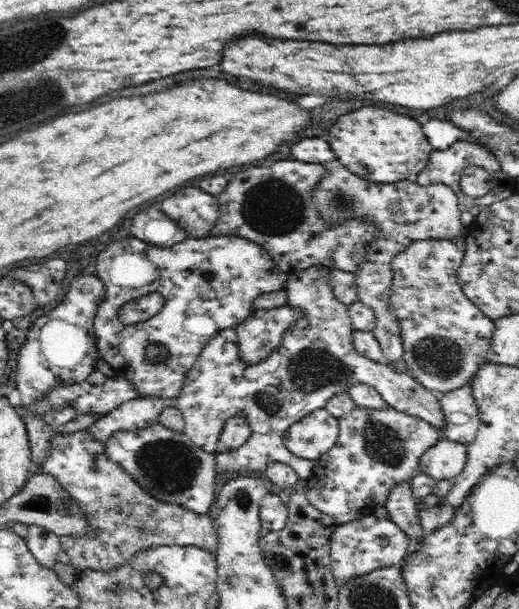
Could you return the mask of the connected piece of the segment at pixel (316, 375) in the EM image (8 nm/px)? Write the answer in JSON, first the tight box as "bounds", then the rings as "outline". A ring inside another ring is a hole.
{"bounds":[87,266,445,480],"outline":[[[313,266],[290,273],[284,289],[287,304],[301,309],[304,317],[286,331],[279,348],[266,359],[255,364],[244,364],[238,354],[237,330],[223,330],[208,341],[192,369],[188,369],[178,397],[128,401],[90,425],[87,431],[91,437],[105,444],[116,431],[146,429],[148,425],[159,421],[158,417],[164,409],[178,408],[185,421],[184,433],[200,449],[214,453],[216,473],[229,471],[245,476],[251,471],[265,471],[268,464],[278,461],[294,468],[300,479],[310,480],[314,476],[317,460],[295,456],[286,448],[282,435],[290,425],[317,409],[325,408],[334,395],[348,392],[354,384],[374,387],[387,406],[418,416],[435,428],[443,429],[445,419],[439,394],[425,389],[410,373],[400,373],[388,363],[375,362],[354,349],[355,330],[347,312],[348,306],[334,296],[328,277],[330,270]],[[236,413],[247,419],[250,437],[235,451],[218,452],[215,449],[217,436],[222,433],[224,423]]]}

